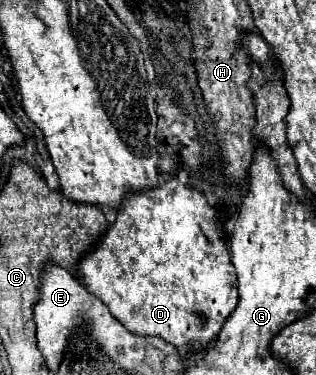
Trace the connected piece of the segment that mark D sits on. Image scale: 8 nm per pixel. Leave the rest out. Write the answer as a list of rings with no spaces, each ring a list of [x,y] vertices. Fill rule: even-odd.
[[[177,179],[153,189],[129,191],[121,201],[115,223],[77,261],[77,275],[85,289],[99,297],[131,333],[161,337],[177,345],[179,353],[187,353],[189,345],[193,345],[193,351],[201,351],[219,335],[221,325],[237,305],[235,267],[217,219],[217,207],[209,205],[201,191],[181,185]],[[199,311],[205,313],[205,323],[197,319],[195,313]]]

